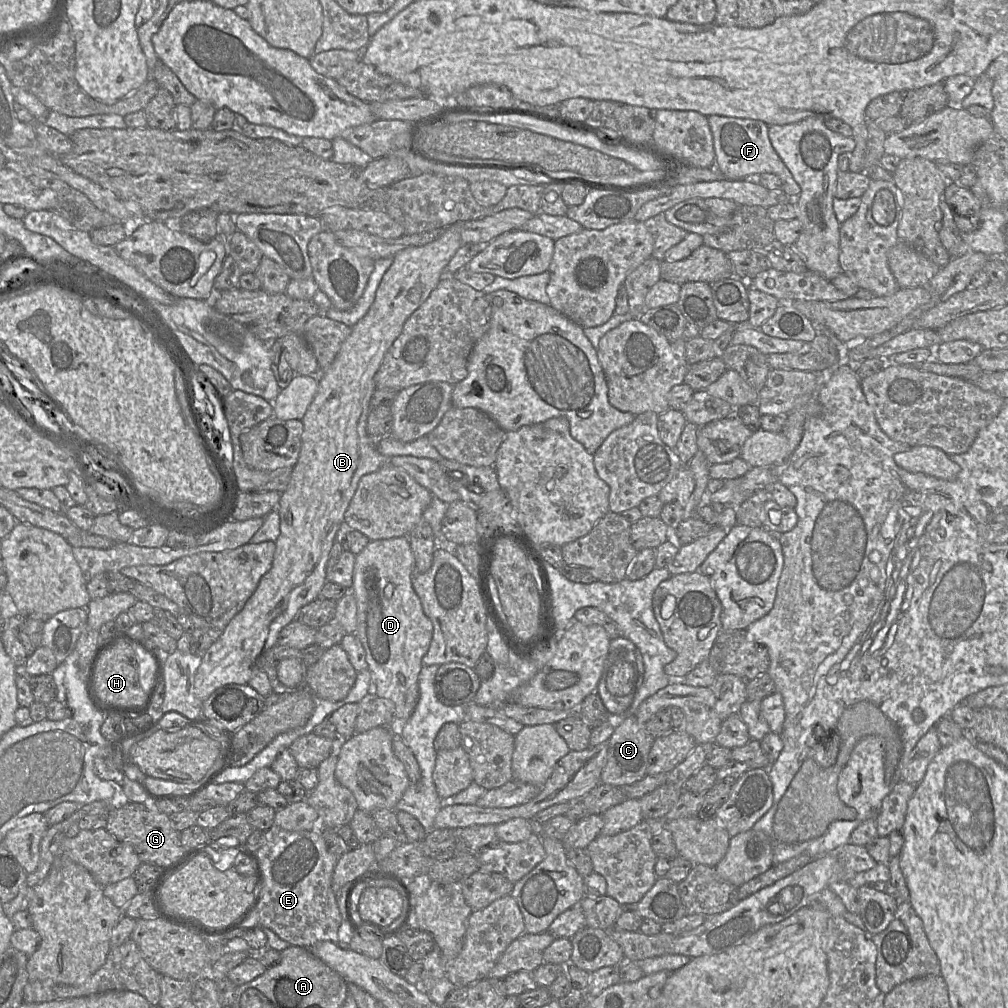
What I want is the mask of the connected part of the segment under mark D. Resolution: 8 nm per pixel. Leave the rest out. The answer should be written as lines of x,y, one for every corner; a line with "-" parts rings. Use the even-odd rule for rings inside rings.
408,537
370,541
355,557
350,588
357,605
357,625
354,634
366,653
366,662
372,679
372,693
394,703
396,724
405,722
417,705
418,676
423,666
422,658
427,653
433,637
432,622
424,614
420,599
412,585
414,573
415,559

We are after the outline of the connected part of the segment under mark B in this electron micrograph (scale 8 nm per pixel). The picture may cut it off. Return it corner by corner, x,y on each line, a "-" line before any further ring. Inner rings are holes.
457,222
445,228
434,241
423,246
406,248
393,257
390,268
384,274
376,291
375,299
366,315
352,328
348,338
330,367
318,376
318,390
302,418
303,433
298,460
292,469
287,489
281,493
278,504
280,535
270,570
260,582
243,609
226,626
222,635
203,655
202,663
194,678
195,695
201,701
207,700
218,688
229,684
248,684
261,656
277,645
281,630
294,621
301,608
320,597
326,583
326,565
338,530
346,527
344,514
355,493
362,476
373,473
384,466
401,468
420,485
443,502
450,504
460,500
459,494
451,487
451,477
442,466
429,458
414,456
382,455
367,432
367,418
370,400
376,390
374,377
379,370
386,352
400,335
405,321
428,298
456,251
463,245
460,226

